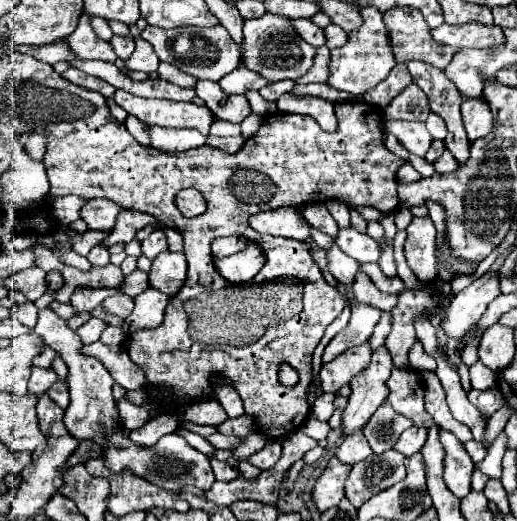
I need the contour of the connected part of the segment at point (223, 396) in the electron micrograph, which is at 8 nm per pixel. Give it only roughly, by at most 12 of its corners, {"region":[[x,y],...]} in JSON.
{"region":[[214,384],[214,396],[230,418],[244,414],[240,396],[228,384]]}

